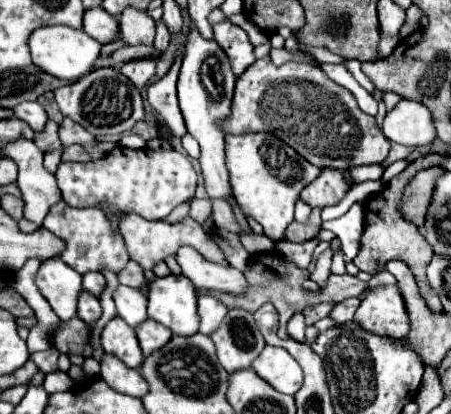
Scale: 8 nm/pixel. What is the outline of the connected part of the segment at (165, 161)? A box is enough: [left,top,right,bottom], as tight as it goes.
[56,147,198,229]

